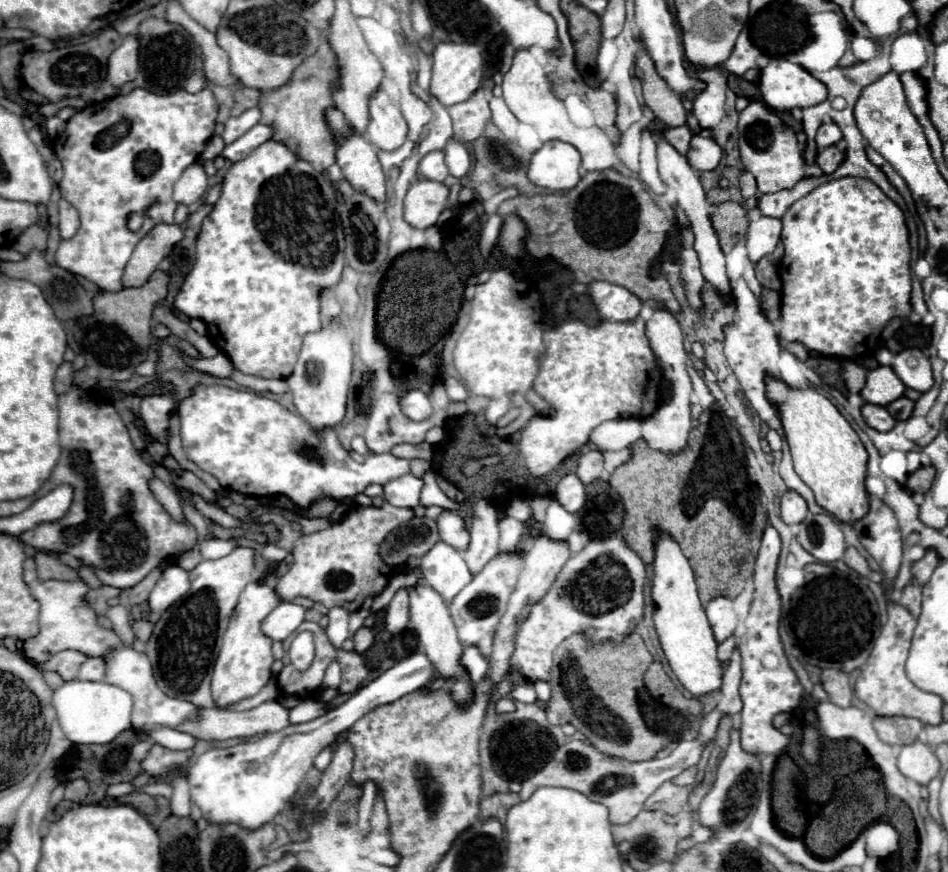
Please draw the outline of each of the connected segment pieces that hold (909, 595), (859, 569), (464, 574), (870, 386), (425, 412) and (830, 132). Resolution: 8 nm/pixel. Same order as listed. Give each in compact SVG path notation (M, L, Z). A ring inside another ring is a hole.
M907 584L899 594L899 604L905 606L913 616L919 616L919 612L921 612L921 586Z
M847 548L845 556L843 556L843 562L845 562L849 568L853 568L857 574L861 574L861 576L869 576L869 574L871 574L871 568L869 568L867 560L865 560L855 548Z
M443 542L415 560L415 566L421 570L423 580L433 586L445 602L451 602L473 578L463 554Z
M877 366L867 372L867 380L861 390L861 398L869 404L887 406L893 400L901 398L903 392L905 392L905 386L897 378L897 374L889 366Z
M409 390L409 392L401 394L399 402L401 402L403 414L409 420L415 420L415 422L427 420L431 416L431 412L433 412L429 396L425 392L421 392L421 390Z
M821 124L819 130L817 130L817 136L815 136L815 142L817 142L817 150L823 150L823 148L829 148L833 144L837 144L839 140L843 138L843 134L839 132L839 126L837 124Z

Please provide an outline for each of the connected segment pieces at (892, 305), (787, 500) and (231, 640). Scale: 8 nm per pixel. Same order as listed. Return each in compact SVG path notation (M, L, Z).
M839 178L839 180L831 180L821 184L819 188L815 188L811 194L807 194L803 200L797 200L783 216L783 232L781 232L781 240L785 244L785 256L779 264L779 278L783 282L781 288L781 320L779 320L779 336L787 342L799 340L801 344L805 344L807 350L825 354L825 356L841 356L841 358L855 358L863 352L875 350L879 346L879 336L881 330L885 328L885 324L899 316L905 318L911 312L909 306L909 294L911 294L911 272L909 272L909 258L911 258L911 250L909 250L909 232L907 232L907 224L903 218L903 212L899 210L899 206L895 202L891 202L879 188L875 188L875 184L871 184L871 180L867 178Z
M785 492L781 498L781 520L785 524L799 524L807 516L807 502L797 492Z
M251 582L243 590L239 604L231 616L229 628L223 638L223 648L219 652L219 658L215 662L215 672L211 680L211 694L217 708L225 708L231 704L237 704L239 700L255 696L271 678L271 638L267 638L261 632L263 618L279 604L279 598L271 586L271 582Z

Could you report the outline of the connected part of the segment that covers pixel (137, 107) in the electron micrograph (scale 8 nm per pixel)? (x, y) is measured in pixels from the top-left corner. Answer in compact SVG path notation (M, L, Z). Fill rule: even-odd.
M135 88L127 96L113 96L97 110L89 112L89 106L77 112L69 122L61 136L61 146L57 146L57 138L53 142L53 152L59 160L63 160L63 178L59 182L61 196L75 206L79 212L81 226L77 234L69 240L61 240L59 250L55 254L57 266L79 274L91 282L95 282L101 290L117 292L121 290L121 276L123 268L131 258L133 248L137 242L157 224L173 222L173 212L177 202L173 200L173 184L179 180L183 170L191 166L199 154L203 152L205 144L213 136L215 118L217 118L219 104L211 90L201 90L197 94L189 94L185 90L177 90L165 96L147 92L143 88ZM143 212L145 222L141 230L131 232L127 228L127 214Z

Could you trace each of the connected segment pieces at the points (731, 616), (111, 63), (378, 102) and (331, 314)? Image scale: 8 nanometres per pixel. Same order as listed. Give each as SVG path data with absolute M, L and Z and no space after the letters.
M713 598L705 606L705 614L707 614L707 620L709 620L711 628L713 628L713 636L715 636L717 644L727 640L735 632L735 628L737 628L737 612L735 612L733 600L729 600L729 598Z
M127 36L123 44L111 52L107 60L107 82L115 88L121 88L125 82L135 80L139 70L139 56L137 56L137 38Z
M379 88L369 100L369 124L365 138L379 150L395 150L407 138L407 122L397 106L389 100L383 88Z
M323 290L321 296L319 296L319 302L321 302L321 318L323 318L323 320L331 320L331 318L335 318L337 314L341 314L341 306L339 306L339 302L335 300L333 290Z

